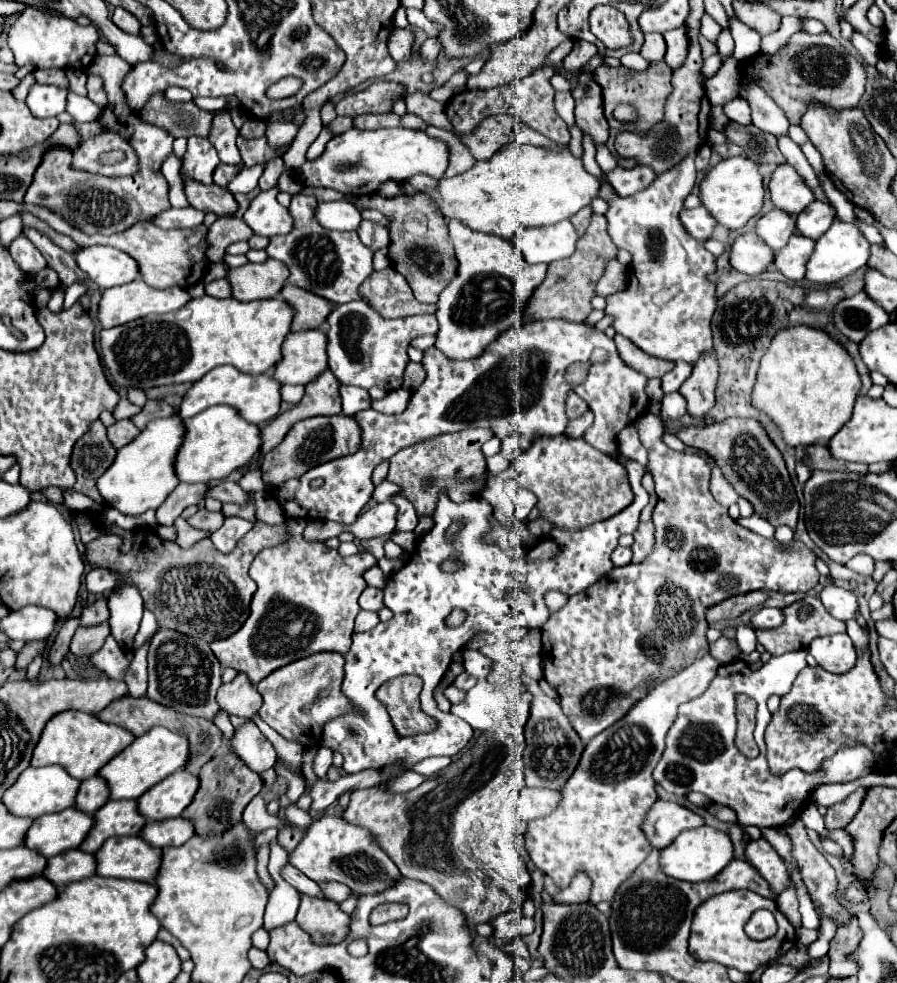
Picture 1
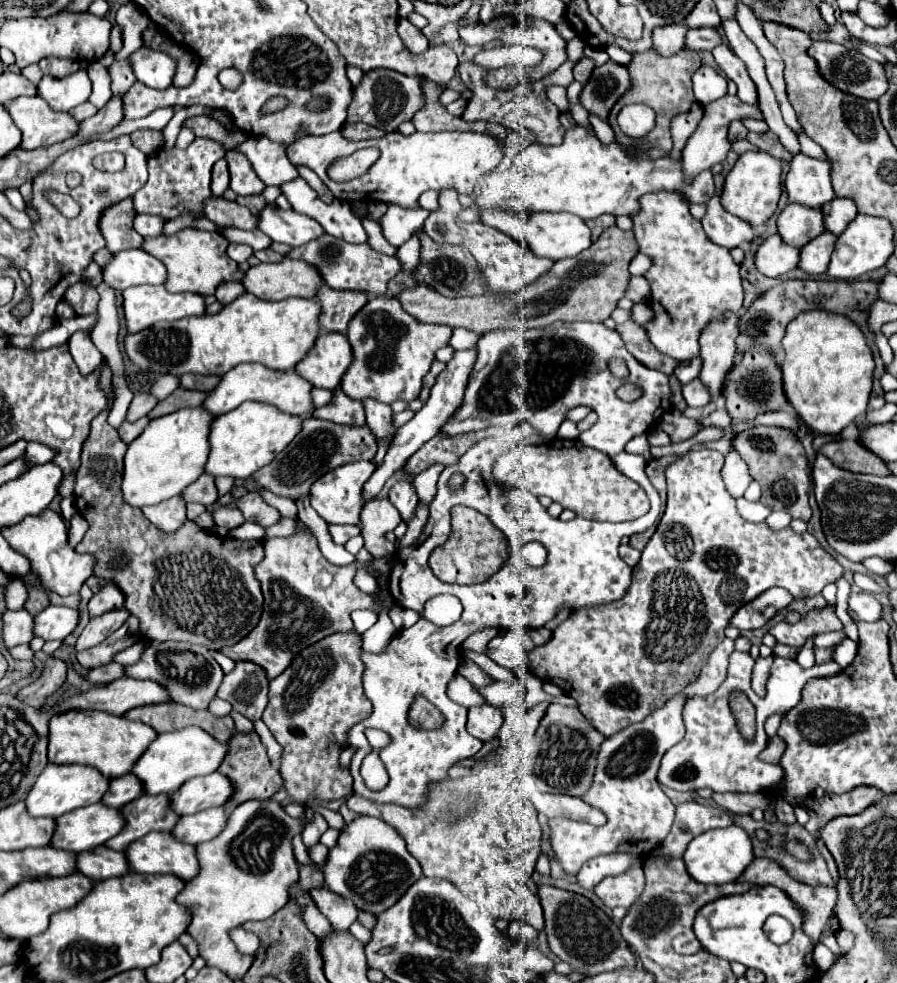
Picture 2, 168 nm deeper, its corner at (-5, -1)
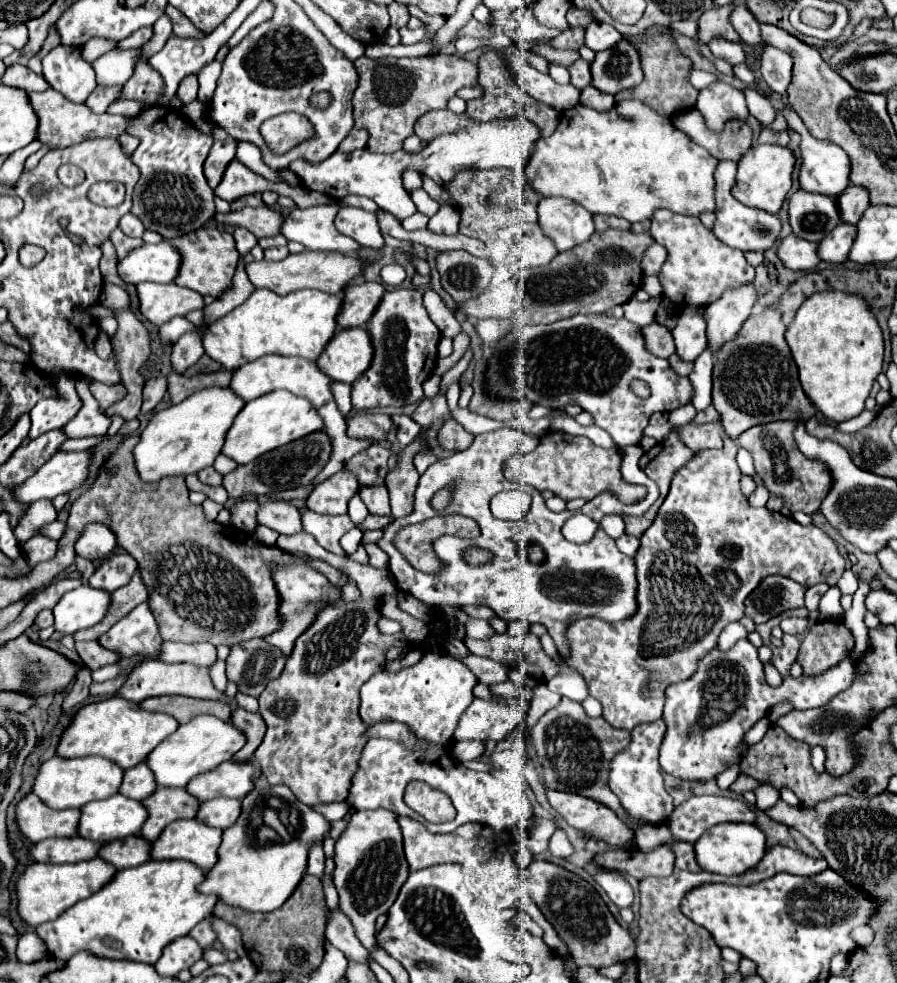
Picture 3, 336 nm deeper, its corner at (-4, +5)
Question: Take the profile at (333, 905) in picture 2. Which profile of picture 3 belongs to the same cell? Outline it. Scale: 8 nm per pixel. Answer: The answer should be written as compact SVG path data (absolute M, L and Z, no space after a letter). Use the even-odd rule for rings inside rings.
M340 908L328 910L328 922L326 922L326 938L346 954L348 960L368 964L368 950L360 944L360 940L354 936L352 922Z

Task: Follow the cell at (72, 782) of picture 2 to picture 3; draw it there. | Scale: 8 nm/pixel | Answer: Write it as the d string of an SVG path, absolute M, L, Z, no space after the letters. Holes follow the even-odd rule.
M54 756L40 766L32 792L40 800L44 800L48 808L54 808L54 810L80 808L92 800L104 800L108 796L114 796L122 784L122 776L124 776L124 770L120 766L100 756L86 756L86 758L72 758L72 760Z

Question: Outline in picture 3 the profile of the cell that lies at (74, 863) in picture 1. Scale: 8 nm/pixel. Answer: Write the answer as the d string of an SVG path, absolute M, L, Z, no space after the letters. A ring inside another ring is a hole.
M128 836L128 840L114 840L112 844L104 844L98 850L98 856L112 864L116 870L132 868L144 864L150 856L150 842L142 840L140 836Z

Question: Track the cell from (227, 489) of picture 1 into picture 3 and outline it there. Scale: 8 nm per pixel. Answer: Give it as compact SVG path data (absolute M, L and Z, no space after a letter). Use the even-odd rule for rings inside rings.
M264 500L258 508L258 524L264 524L278 534L296 534L302 530L300 514L294 504L280 500Z

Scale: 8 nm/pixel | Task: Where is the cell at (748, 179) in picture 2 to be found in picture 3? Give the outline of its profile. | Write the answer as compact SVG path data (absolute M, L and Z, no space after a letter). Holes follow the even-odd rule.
M756 144L752 146L738 162L738 176L732 188L732 194L742 204L752 208L762 208L764 212L776 214L792 186L792 170L794 170L794 154L788 148L772 146L772 144Z

